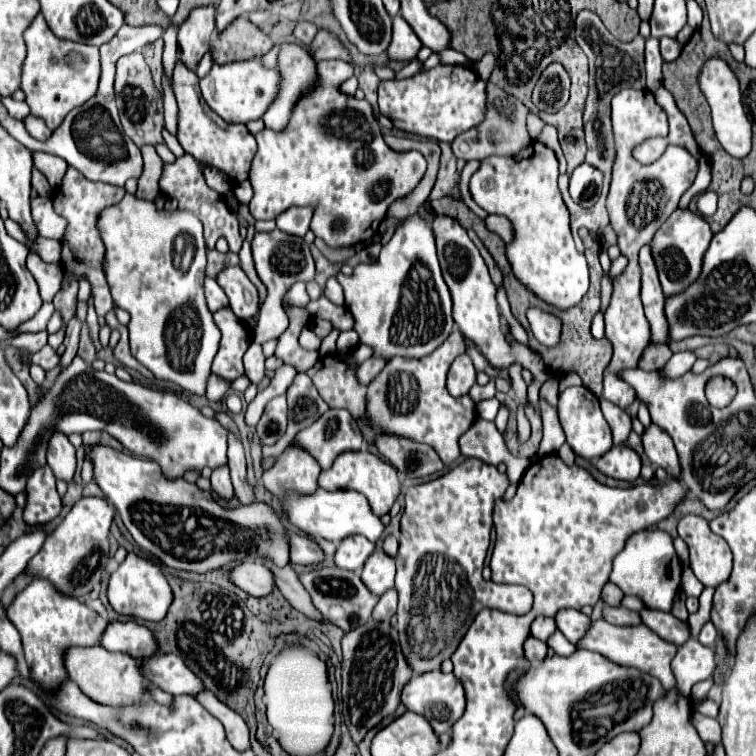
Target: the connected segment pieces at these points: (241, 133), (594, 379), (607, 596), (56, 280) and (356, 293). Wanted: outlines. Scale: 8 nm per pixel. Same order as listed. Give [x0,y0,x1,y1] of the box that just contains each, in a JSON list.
[[172,62,256,182],[536,227,612,396],[602,582,622,606],[26,254,63,302],[336,214,454,360]]

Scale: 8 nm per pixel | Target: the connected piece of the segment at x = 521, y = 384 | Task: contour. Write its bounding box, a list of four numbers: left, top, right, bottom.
[508,364,526,402]

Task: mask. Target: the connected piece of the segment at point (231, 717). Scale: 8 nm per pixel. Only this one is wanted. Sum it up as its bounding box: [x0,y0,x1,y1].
[194,690,250,750]

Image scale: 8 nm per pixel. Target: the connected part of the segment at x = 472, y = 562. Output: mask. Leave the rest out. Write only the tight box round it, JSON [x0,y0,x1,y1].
[396,458,532,674]

